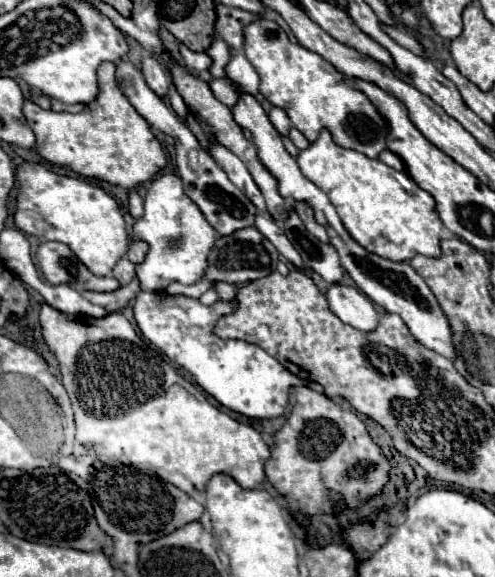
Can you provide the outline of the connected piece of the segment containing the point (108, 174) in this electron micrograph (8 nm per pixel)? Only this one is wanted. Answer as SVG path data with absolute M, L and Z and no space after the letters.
M103 62L99 66L97 74L101 92L97 100L87 104L79 114L43 110L31 98L23 100L23 114L37 138L35 148L47 162L69 166L85 178L105 180L129 190L151 180L167 164L167 158L161 142L153 136L149 124L145 124L145 118L133 108L133 104L129 104L129 100L125 100L125 96L121 96L117 80L113 80L113 72L115 64L111 62Z

